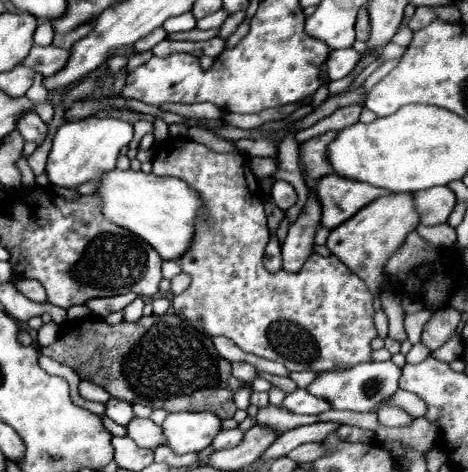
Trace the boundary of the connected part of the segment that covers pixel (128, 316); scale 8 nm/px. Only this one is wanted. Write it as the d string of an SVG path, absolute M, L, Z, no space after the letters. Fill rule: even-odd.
M136 297L126 309L124 309L124 321L138 321L142 317L142 309L144 309L144 301L140 297Z

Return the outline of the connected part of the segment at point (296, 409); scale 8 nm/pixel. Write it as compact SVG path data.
M296 389L294 393L288 393L282 401L282 409L298 415L318 415L322 411L328 411L330 405L324 399L312 397L306 389Z

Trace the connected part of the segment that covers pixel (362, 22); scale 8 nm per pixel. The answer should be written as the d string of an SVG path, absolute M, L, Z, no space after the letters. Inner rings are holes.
M360 11L360 15L358 15L356 37L360 41L368 41L368 37L370 37L370 17L368 17L368 11Z

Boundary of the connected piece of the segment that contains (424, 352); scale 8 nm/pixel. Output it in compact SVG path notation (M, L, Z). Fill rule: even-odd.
M416 343L416 345L410 349L410 353L406 355L406 363L420 363L420 361L424 361L428 355L430 355L428 349L424 349L422 343Z

